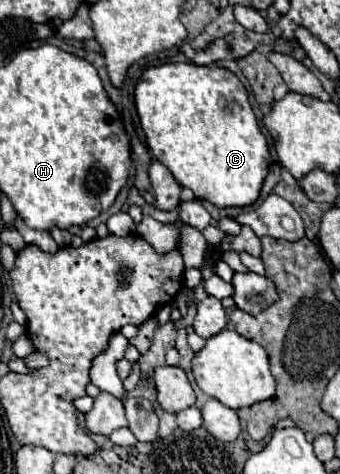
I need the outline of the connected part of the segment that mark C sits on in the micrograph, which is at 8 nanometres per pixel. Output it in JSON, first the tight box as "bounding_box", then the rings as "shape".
{"bounding_box":[135,62,269,208],"shape":[[[191,62],[147,68],[135,88],[135,106],[151,154],[171,170],[179,186],[189,188],[197,198],[209,200],[219,208],[249,206],[257,200],[269,168],[269,148],[257,126],[247,90],[233,72]]]}

